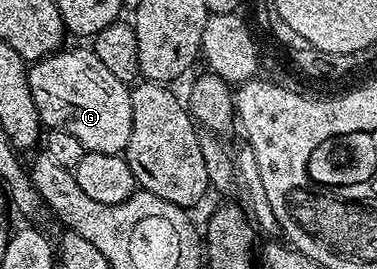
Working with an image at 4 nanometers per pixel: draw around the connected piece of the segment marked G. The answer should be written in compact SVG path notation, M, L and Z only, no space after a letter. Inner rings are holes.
M68 48L28 65L30 95L34 95L41 122L48 129L70 131L87 152L123 154L130 143L132 122L129 86L117 79L91 48Z

